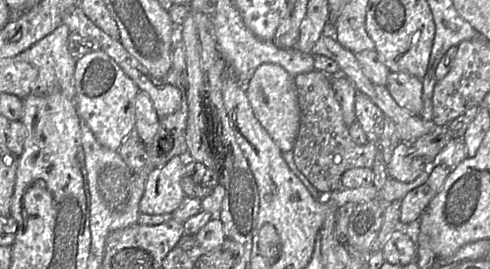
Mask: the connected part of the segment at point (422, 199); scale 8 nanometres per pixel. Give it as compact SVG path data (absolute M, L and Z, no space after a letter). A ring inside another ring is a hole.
M431 166L426 171L427 181L411 190L400 201L400 222L410 224L418 221L431 200L441 191L451 170L443 166Z

